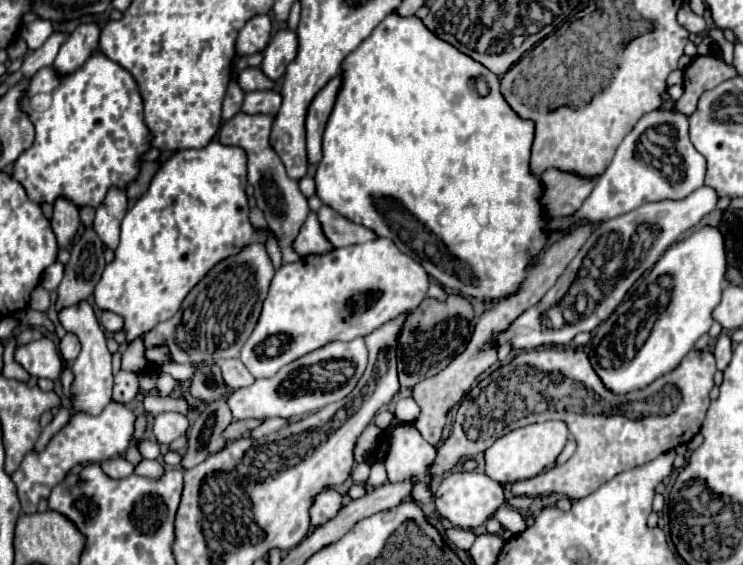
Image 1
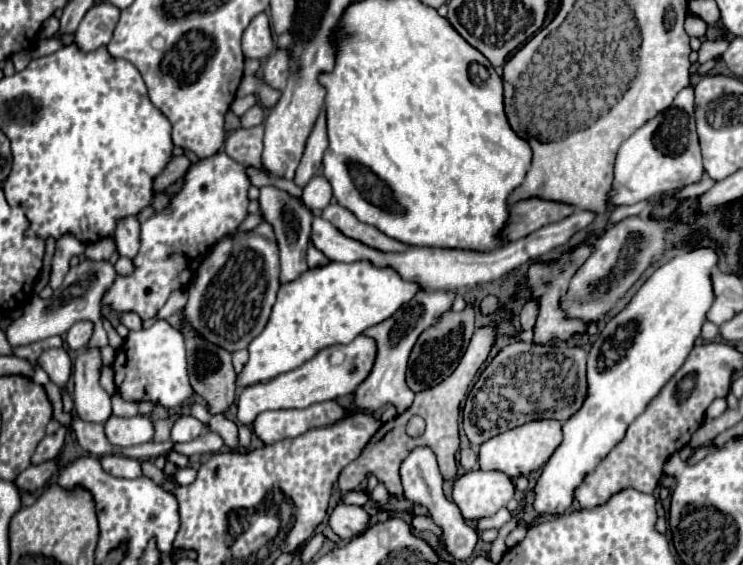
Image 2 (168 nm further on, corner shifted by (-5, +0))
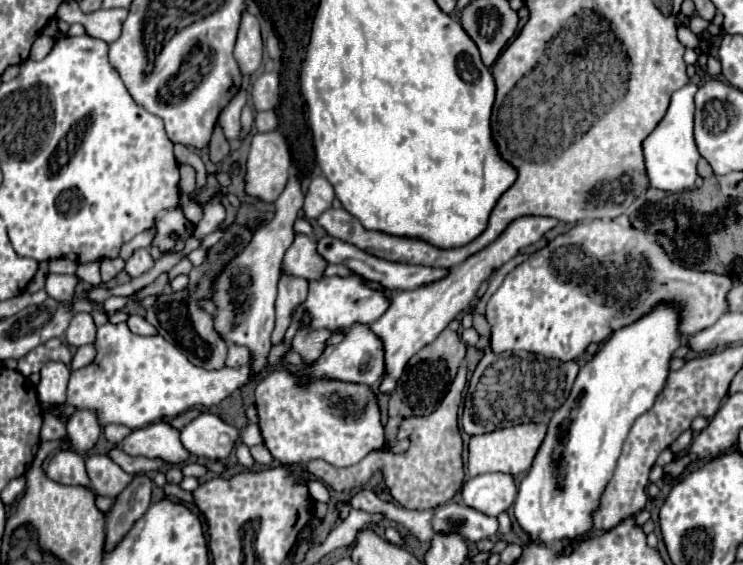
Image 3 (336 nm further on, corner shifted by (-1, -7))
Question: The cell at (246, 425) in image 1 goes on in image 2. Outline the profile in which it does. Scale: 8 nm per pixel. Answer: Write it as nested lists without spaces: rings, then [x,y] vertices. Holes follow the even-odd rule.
[[[204,430],[196,440],[186,442],[186,444],[176,444],[174,450],[190,456],[190,454],[208,454],[208,452],[220,452],[220,448],[224,446],[224,440],[218,432],[212,430]]]

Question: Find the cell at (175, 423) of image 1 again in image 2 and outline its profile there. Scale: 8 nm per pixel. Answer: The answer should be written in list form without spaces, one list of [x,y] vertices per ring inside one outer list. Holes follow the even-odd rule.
[[[184,414],[184,416],[180,416],[180,418],[172,424],[172,434],[170,434],[170,438],[172,438],[174,442],[190,442],[190,440],[198,438],[198,436],[202,434],[202,430],[204,430],[204,424],[202,424],[200,420],[196,420],[194,416]]]

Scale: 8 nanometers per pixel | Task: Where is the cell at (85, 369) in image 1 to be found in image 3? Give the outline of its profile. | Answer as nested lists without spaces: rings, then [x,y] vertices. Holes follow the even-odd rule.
[[[78,409],[68,421],[66,421],[66,429],[68,429],[68,441],[72,445],[72,451],[84,455],[88,453],[98,437],[100,437],[100,423],[96,419],[96,413],[92,411],[82,411]]]

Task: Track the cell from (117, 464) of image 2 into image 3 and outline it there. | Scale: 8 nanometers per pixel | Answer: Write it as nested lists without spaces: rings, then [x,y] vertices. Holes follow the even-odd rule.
[[[90,455],[86,459],[86,473],[92,489],[104,497],[116,497],[132,481],[132,475],[124,473],[108,455]]]

